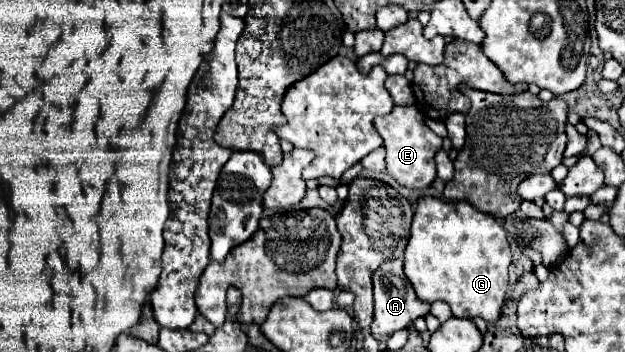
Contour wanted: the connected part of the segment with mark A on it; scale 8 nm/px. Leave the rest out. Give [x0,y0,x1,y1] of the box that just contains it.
[371,259,429,335]

